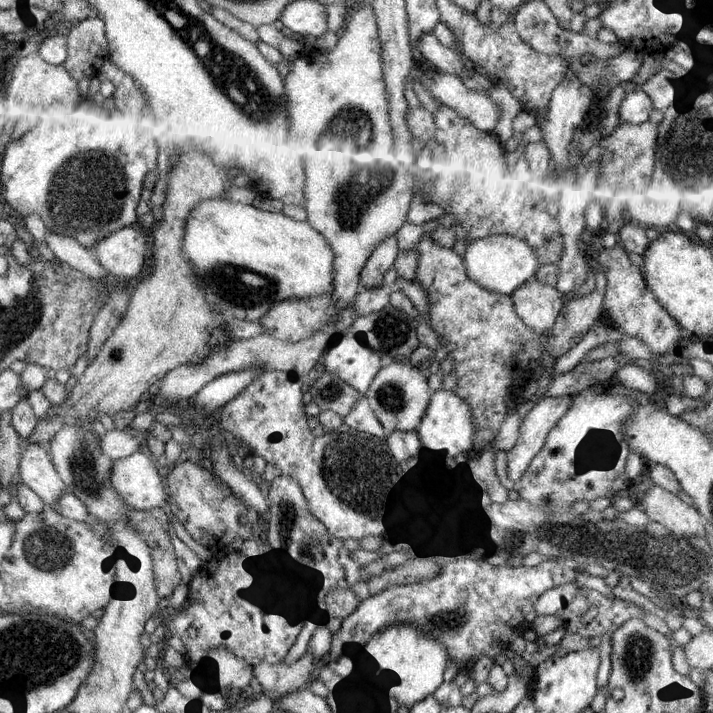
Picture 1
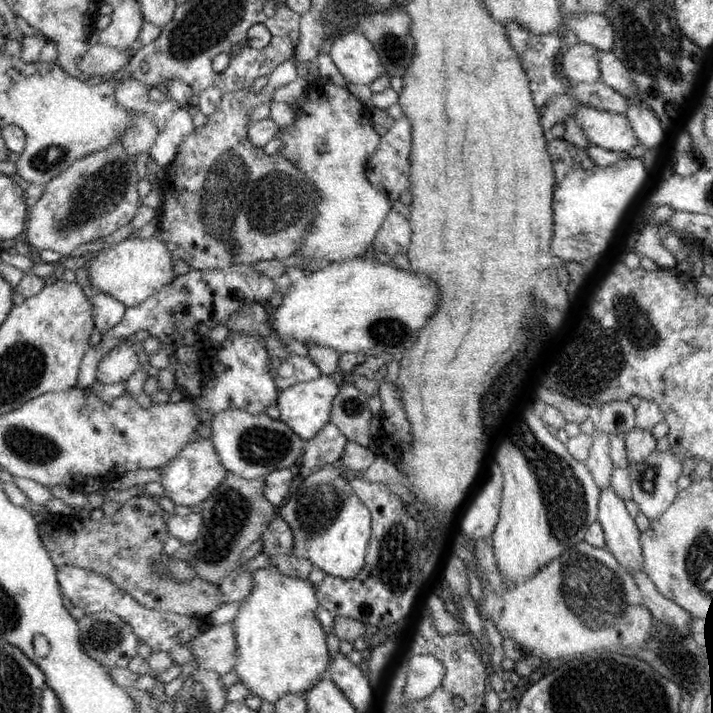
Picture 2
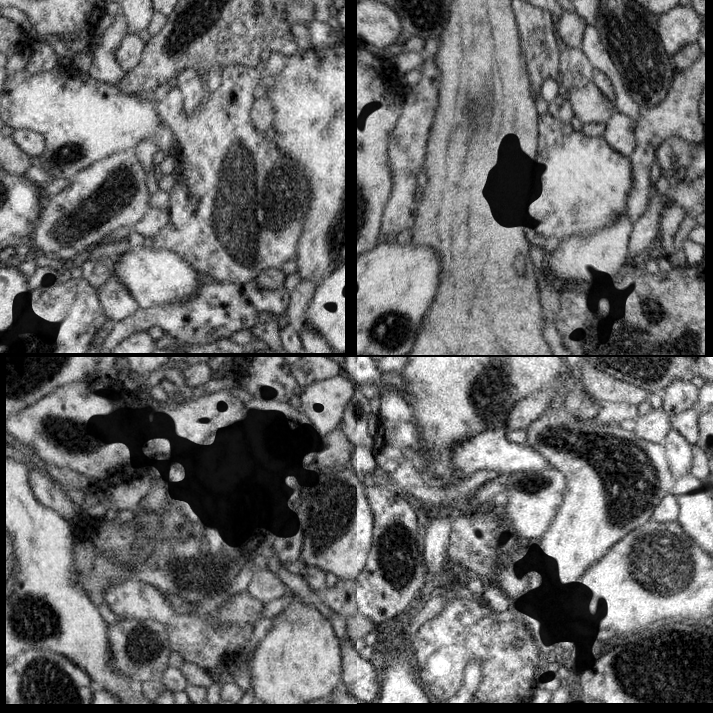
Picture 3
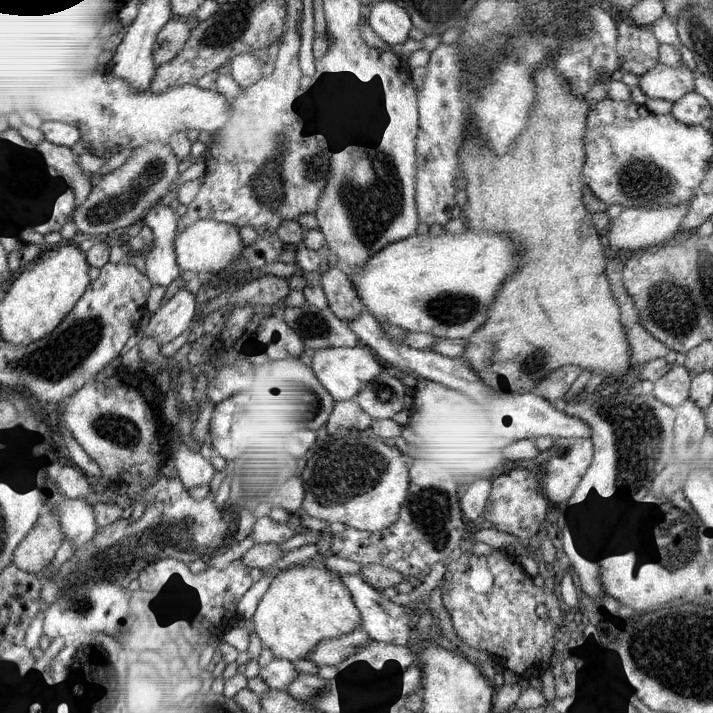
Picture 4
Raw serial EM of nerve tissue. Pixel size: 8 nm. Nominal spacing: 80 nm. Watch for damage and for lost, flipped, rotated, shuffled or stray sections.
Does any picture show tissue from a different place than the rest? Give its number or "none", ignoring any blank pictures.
none

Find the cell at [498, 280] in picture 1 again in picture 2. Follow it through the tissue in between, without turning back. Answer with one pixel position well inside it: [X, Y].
[130, 270]

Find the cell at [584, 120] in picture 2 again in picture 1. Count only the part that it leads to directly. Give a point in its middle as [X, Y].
[34, 81]

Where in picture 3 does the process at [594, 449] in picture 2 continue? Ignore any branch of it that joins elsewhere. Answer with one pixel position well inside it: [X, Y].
[679, 453]

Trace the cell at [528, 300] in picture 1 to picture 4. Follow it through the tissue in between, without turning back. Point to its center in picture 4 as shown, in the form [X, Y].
[175, 316]

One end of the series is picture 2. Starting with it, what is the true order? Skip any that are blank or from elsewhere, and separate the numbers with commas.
2, 3, 4, 1

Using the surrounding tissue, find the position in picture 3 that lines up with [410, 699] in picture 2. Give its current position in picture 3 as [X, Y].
[465, 696]

